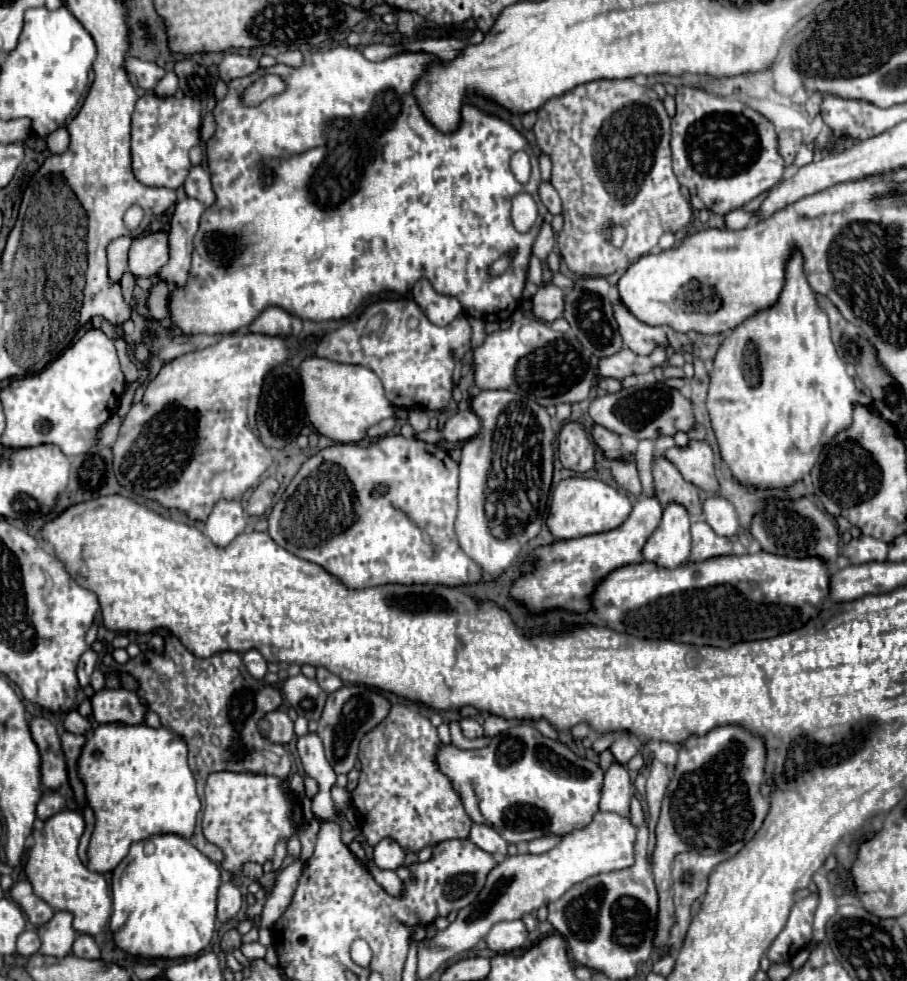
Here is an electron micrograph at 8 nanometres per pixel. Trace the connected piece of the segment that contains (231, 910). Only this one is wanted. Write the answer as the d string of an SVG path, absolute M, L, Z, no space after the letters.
M224 882L218 890L218 920L224 924L232 920L242 908L242 894L232 882Z

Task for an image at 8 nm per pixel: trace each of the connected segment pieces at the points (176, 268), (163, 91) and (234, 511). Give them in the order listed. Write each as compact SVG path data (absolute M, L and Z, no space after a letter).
M184 198L176 204L170 222L170 262L160 270L160 280L166 284L186 284L192 256L192 240L198 232L198 222L206 206L194 198Z
M168 72L168 74L158 82L158 86L154 88L154 92L156 92L158 96L162 96L162 98L174 96L176 90L178 90L178 78L176 78L174 72Z
M238 500L216 502L204 526L206 526L206 530L204 530L206 536L216 546L230 544L246 528L246 518L244 518L242 504Z

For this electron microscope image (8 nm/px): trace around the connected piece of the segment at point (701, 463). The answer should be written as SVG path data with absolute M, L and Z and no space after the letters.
M690 440L690 444L684 448L674 446L666 450L664 458L672 462L694 486L706 492L718 490L718 480L714 476L714 454L706 440Z

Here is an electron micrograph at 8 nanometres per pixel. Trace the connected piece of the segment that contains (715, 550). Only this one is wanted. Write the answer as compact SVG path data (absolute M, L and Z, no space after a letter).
M694 522L692 524L692 562L702 562L714 556L726 556L732 554L732 542L728 538L718 536L706 522Z

